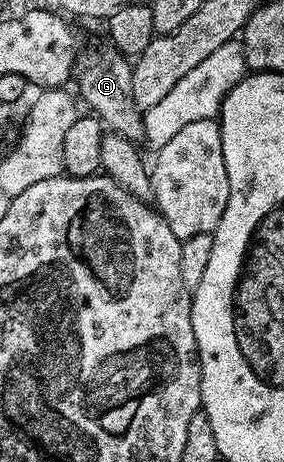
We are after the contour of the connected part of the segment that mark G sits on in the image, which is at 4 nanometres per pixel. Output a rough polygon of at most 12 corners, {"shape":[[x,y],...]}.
{"shape":[[104,45],[75,75],[80,102],[108,130],[140,144],[133,63]]}

